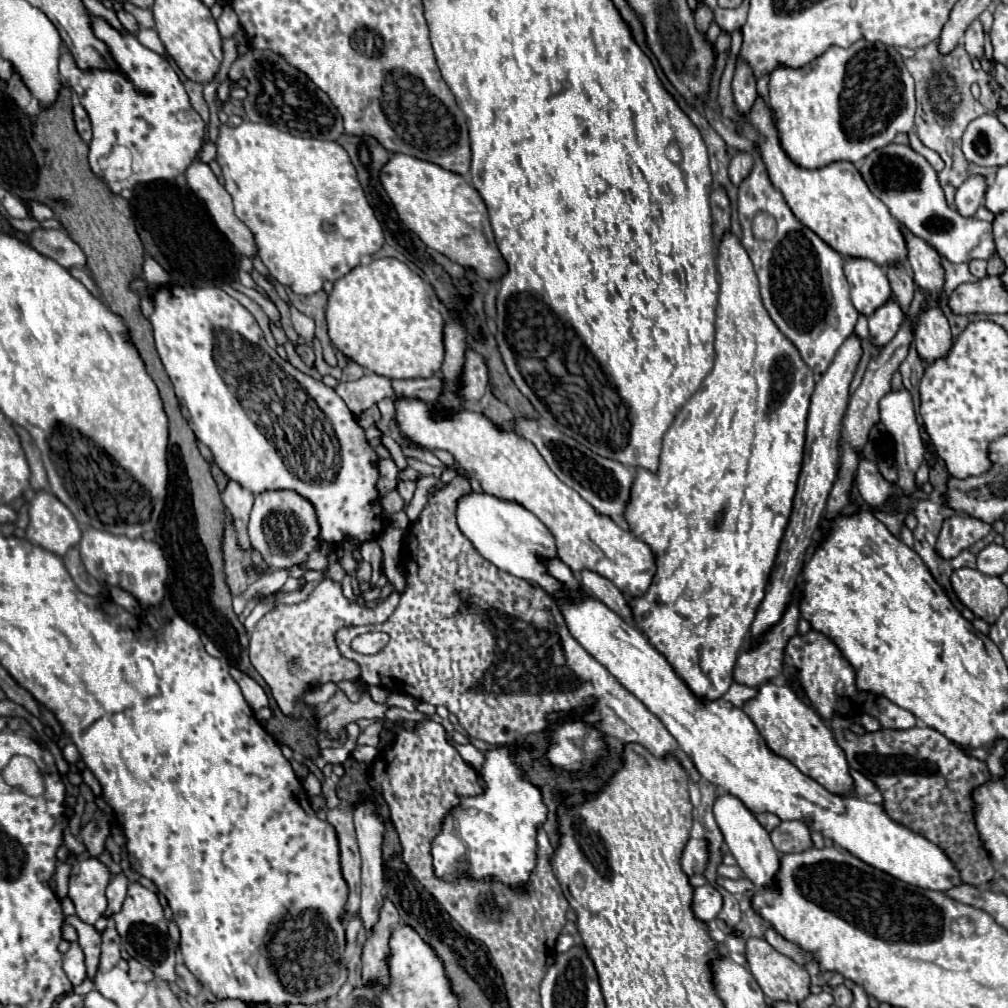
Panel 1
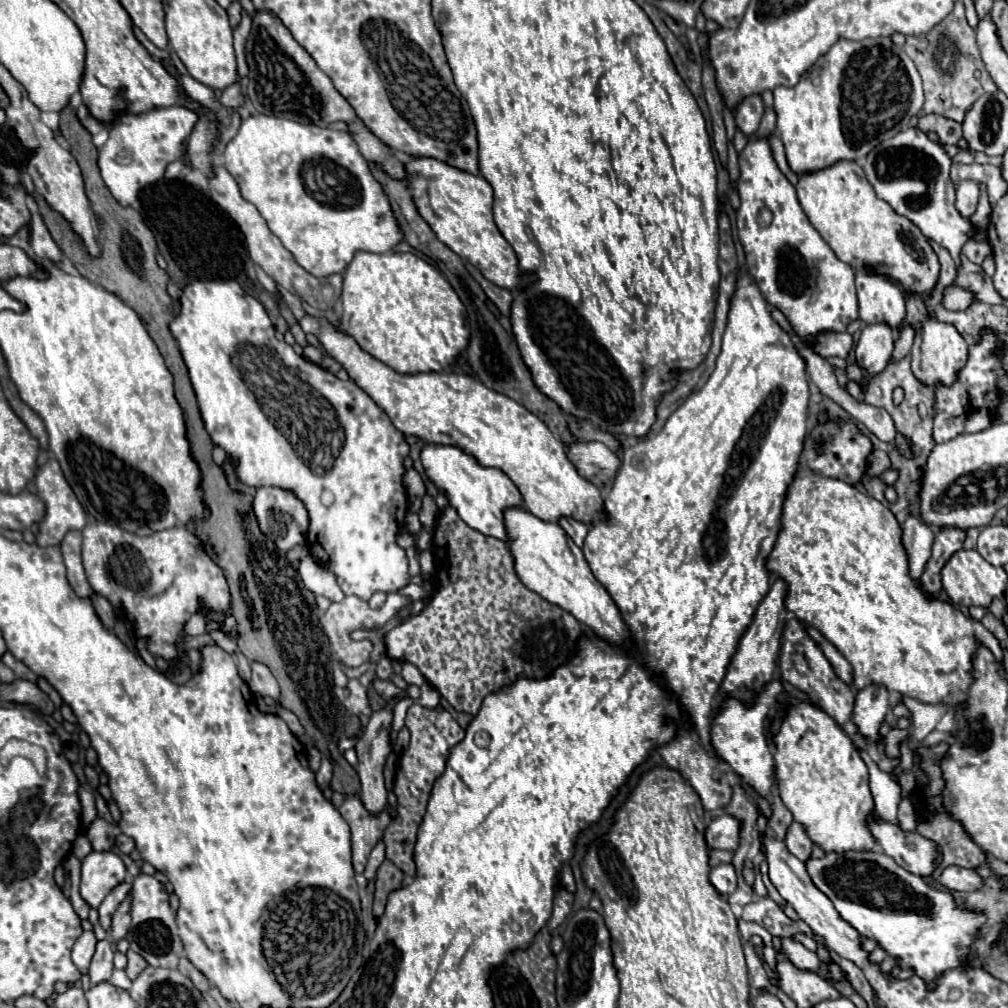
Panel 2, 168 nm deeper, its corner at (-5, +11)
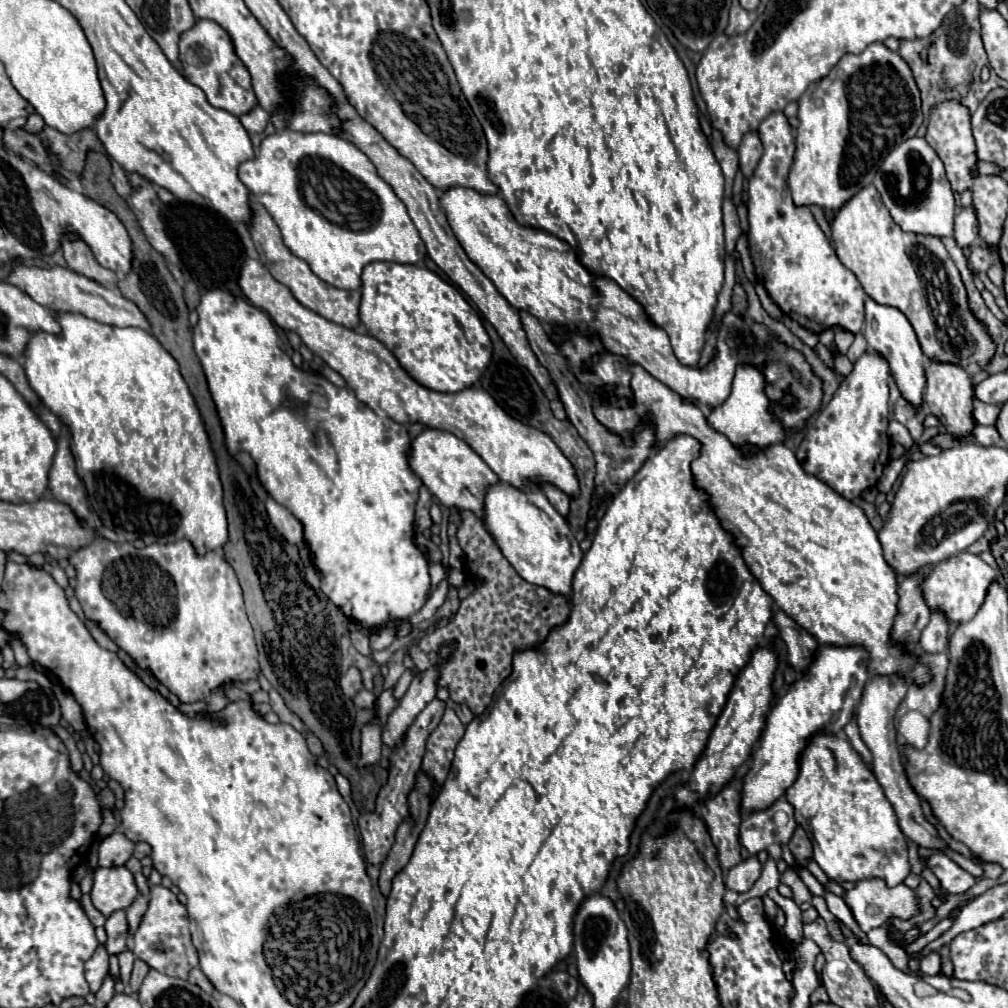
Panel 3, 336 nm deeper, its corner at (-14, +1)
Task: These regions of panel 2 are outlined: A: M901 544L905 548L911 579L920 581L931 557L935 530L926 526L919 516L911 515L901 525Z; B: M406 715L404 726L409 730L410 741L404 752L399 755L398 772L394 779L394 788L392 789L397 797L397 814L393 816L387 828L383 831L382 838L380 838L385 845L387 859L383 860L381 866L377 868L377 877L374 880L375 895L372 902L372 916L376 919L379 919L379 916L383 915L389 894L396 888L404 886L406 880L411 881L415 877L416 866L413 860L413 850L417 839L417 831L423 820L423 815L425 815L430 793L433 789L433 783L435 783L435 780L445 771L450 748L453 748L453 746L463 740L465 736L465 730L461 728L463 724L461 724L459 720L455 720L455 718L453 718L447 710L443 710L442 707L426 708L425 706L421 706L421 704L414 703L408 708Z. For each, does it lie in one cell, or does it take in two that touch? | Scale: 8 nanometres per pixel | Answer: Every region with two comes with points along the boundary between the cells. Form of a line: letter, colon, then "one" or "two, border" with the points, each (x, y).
A: one
B: two, border (387, 859), (402, 871), (405, 880)

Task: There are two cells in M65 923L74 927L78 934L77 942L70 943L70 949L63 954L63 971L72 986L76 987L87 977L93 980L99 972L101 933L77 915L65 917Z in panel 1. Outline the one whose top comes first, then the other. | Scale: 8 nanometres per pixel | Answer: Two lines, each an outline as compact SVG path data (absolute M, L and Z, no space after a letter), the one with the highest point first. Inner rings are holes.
M77 915L65 917L65 923L74 927L78 934L77 943L80 944L85 955L87 977L93 980L93 977L99 972L101 933L94 928L94 925L81 921Z
M77 942L70 943L70 949L63 954L63 971L73 987L87 978L85 955Z

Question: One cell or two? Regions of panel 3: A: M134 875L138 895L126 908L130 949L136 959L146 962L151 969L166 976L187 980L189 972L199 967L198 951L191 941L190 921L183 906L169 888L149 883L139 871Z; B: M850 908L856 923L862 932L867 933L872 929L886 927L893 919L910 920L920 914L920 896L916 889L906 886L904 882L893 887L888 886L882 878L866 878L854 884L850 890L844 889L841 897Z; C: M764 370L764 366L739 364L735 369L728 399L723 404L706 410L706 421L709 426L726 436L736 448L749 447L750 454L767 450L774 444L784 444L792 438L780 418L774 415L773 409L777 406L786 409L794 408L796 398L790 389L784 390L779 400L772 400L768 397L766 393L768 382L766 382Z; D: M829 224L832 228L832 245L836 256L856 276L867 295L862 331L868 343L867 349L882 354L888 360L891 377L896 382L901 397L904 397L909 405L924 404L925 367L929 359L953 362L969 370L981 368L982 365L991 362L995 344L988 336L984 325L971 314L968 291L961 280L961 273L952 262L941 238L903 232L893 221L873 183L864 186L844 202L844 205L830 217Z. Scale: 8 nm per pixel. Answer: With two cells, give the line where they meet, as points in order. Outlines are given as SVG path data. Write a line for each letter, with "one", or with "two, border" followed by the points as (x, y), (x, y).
A: two, border (149, 883), (147, 907), (131, 937)
B: one
C: one
D: two, border (867, 297), (885, 305), (892, 305), (906, 316), (921, 351), (928, 359)

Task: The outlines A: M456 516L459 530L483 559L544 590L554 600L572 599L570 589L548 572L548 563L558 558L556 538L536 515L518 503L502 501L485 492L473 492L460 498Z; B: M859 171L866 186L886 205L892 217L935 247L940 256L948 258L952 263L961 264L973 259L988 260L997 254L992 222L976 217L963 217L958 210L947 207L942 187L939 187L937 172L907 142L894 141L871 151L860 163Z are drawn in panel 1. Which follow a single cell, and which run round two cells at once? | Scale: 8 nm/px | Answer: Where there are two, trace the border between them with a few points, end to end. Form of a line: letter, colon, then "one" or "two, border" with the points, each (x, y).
A: one
B: one

